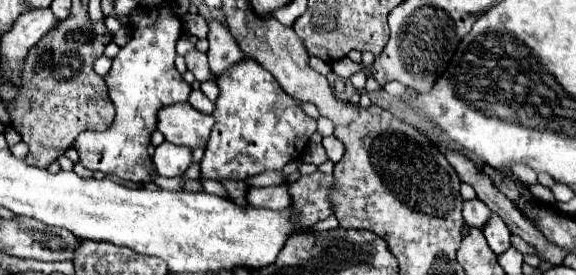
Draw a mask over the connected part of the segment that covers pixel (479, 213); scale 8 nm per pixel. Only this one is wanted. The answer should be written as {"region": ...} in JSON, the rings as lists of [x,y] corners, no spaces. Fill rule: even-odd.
{"region":[[[474,198],[474,200],[464,202],[464,206],[462,206],[462,216],[464,216],[464,222],[466,222],[468,226],[482,228],[482,226],[486,224],[486,220],[490,218],[490,208],[486,208],[486,204],[482,204],[482,200]]]}

